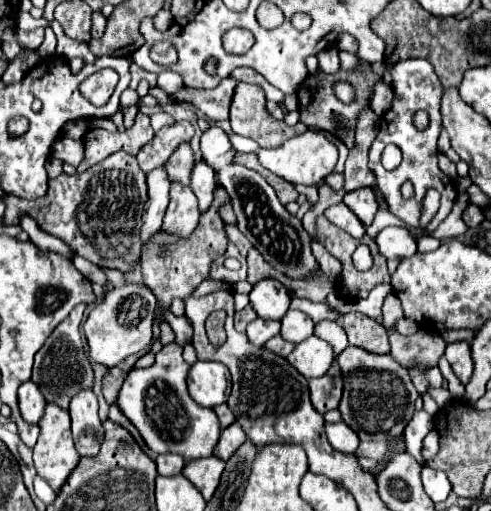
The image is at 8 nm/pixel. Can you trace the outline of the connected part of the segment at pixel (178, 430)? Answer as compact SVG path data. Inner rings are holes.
M176 343L164 345L152 367L132 369L116 397L118 409L140 431L144 443L154 453L178 453L186 461L210 457L220 439L220 421L208 407L198 405L186 389L190 365L182 357L182 347Z

